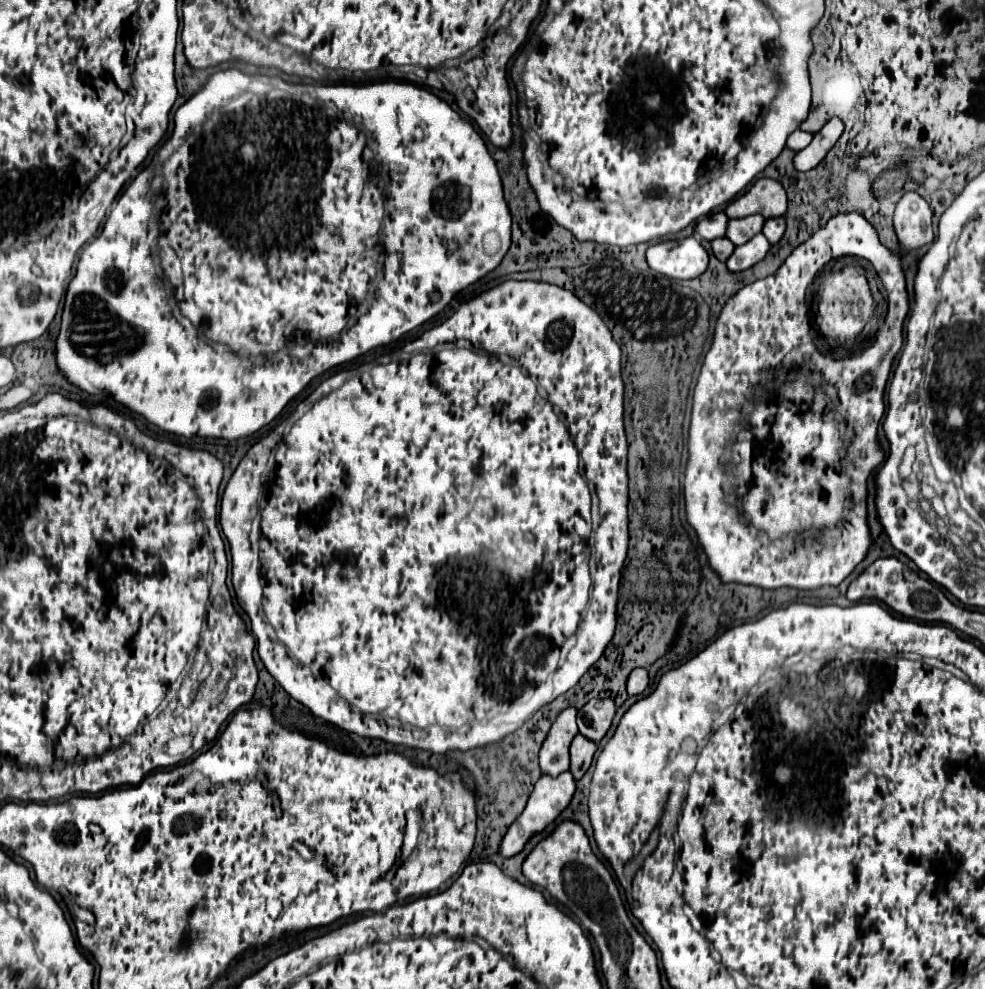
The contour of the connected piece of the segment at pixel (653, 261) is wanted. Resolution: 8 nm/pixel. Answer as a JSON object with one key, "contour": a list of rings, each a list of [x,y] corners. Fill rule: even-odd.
{"contour":[[[696,237],[662,241],[646,251],[650,269],[672,279],[696,279],[708,267],[708,253]]]}

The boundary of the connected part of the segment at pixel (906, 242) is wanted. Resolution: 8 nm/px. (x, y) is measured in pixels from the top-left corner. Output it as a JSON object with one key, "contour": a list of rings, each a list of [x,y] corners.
{"contour":[[[910,191],[898,201],[894,213],[894,229],[904,249],[918,249],[934,241],[932,211],[918,193]]]}

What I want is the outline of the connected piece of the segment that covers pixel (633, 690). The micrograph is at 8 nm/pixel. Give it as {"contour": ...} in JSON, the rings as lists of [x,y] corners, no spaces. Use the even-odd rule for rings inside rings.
{"contour":[[[634,669],[628,677],[628,695],[640,695],[648,687],[648,669]]]}

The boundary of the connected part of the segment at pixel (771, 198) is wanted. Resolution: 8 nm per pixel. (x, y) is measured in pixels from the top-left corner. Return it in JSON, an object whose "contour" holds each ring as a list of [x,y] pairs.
{"contour":[[[762,177],[744,195],[728,203],[724,211],[730,219],[748,217],[754,213],[760,213],[764,219],[772,219],[782,217],[786,213],[786,207],[788,199],[784,187],[774,179]]]}

